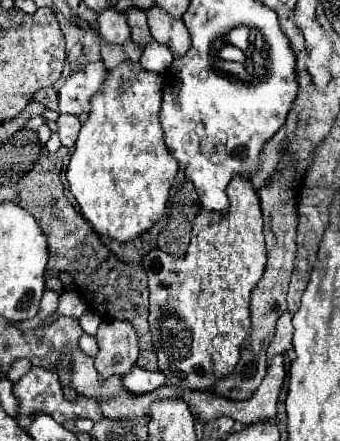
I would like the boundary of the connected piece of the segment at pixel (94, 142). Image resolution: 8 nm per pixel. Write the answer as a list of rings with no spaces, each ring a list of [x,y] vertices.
[[[123,62],[107,74],[101,92],[97,92],[91,100],[89,120],[81,126],[75,152],[67,166],[67,180],[71,194],[79,204],[81,216],[99,236],[107,236],[125,244],[137,238],[139,234],[147,232],[165,216],[169,190],[175,184],[179,162],[169,154],[163,142],[163,132],[159,126],[161,92],[161,74],[145,72],[139,64],[133,62]]]

